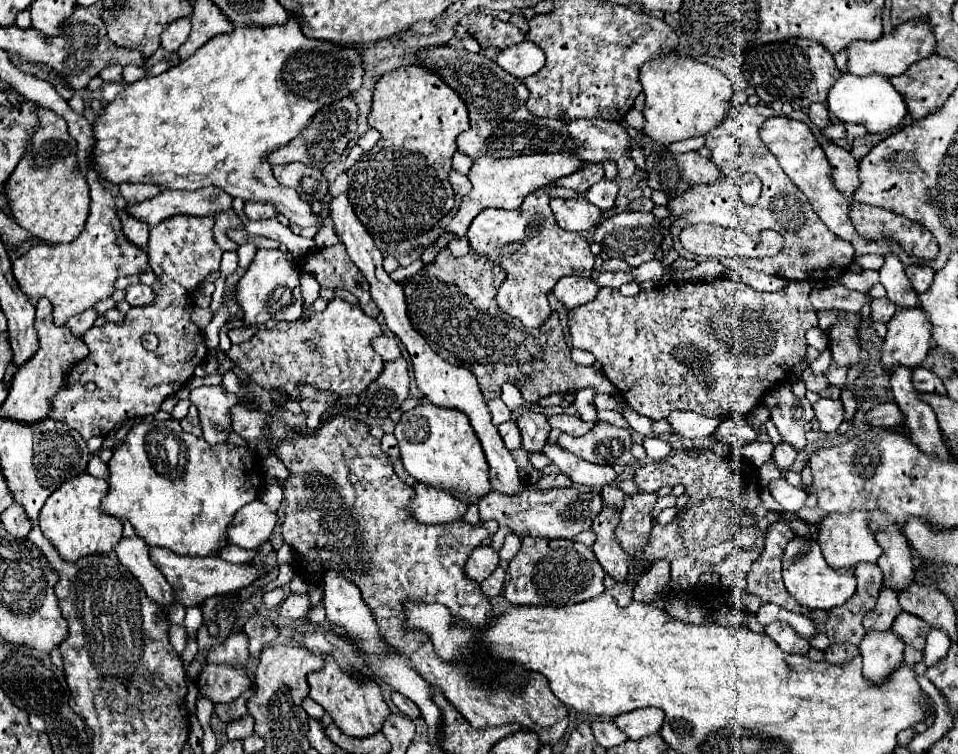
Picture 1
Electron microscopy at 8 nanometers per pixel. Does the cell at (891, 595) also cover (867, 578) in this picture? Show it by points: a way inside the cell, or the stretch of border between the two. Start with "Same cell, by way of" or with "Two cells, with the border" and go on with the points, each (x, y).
Two cells, with the border (867, 632), (865, 630), (863, 620), (866, 616), (866, 613), (868, 611), (871, 611), (876, 606), (882, 587)

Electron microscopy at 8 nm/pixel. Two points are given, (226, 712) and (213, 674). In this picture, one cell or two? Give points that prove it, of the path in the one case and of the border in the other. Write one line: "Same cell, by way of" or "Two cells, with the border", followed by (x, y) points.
Two cells, with the border (215, 704), (231, 703), (232, 701), (235, 701), (238, 697), (240, 697), (242, 693), (244, 693)

